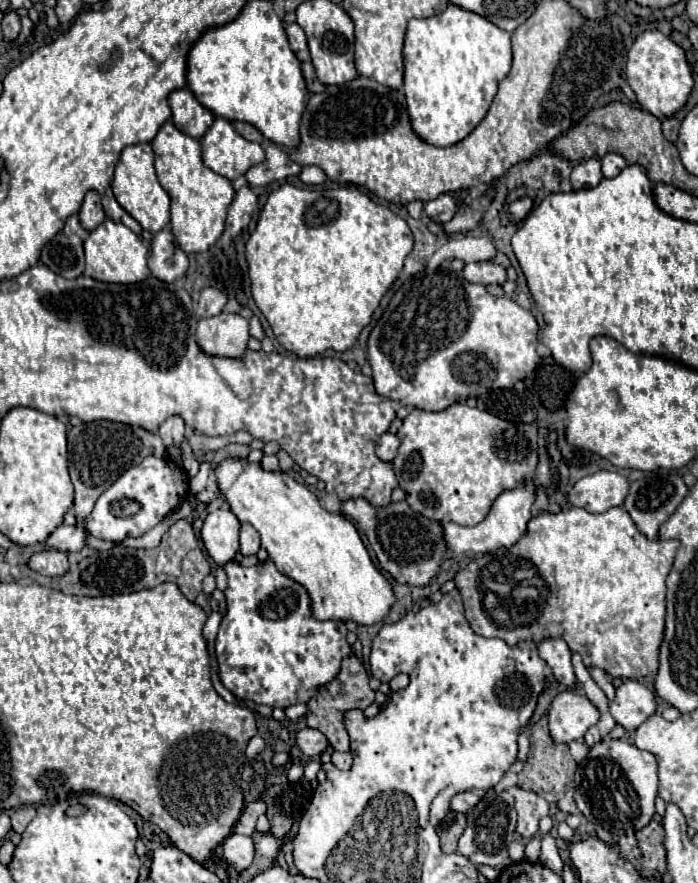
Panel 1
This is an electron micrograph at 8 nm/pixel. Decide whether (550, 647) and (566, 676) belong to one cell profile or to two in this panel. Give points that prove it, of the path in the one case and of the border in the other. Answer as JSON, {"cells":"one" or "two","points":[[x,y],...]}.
{"cells":"one","points":[[553,658]]}

